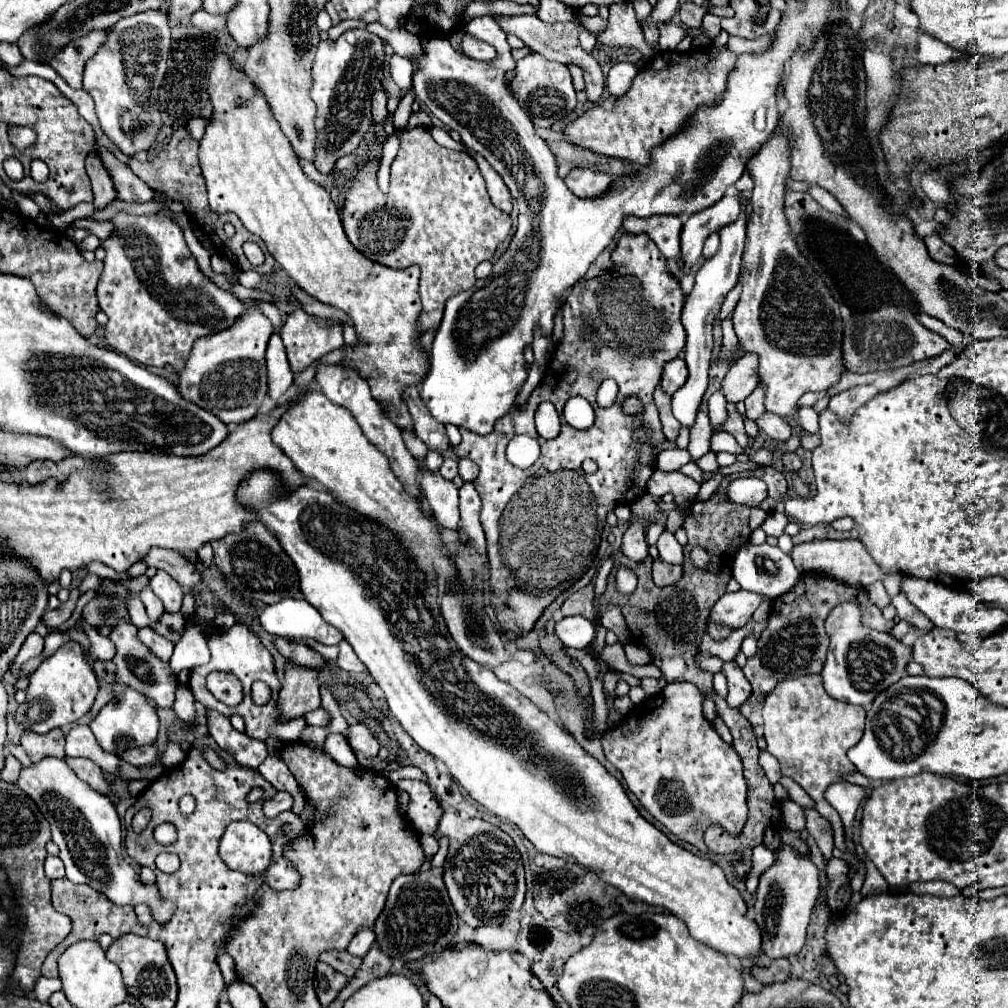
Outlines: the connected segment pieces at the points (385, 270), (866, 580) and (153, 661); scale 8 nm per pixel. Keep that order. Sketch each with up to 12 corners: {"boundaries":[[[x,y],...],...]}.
{"boundaries":[[[220,52],[200,168],[302,290],[352,318],[348,364],[396,426],[418,266],[350,244],[264,92]],[[860,540],[796,544],[800,572],[898,594],[908,576],[884,572]],[[116,622],[116,680],[158,708],[172,708],[178,682],[138,638]]]}

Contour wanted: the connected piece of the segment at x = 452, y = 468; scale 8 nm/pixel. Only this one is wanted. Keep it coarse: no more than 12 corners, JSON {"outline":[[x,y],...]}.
{"outline":[[446,458],[440,474],[452,480],[458,474],[458,462]]}

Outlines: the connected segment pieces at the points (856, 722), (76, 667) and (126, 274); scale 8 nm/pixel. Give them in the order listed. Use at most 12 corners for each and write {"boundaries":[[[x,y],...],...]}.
{"boundaries":[[[820,674],[764,700],[766,752],[832,824],[824,792],[856,772],[846,752],[866,710],[826,694]],[[78,642],[46,658],[16,724],[36,734],[90,712],[98,680]],[[168,214],[102,242],[106,342],[182,372],[242,302],[202,276]]]}

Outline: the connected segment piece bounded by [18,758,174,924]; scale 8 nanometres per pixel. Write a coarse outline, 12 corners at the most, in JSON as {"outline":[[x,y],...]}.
{"outline":[[58,758],[18,786],[50,822],[68,880],[120,906],[174,906],[122,858],[110,798]]}

